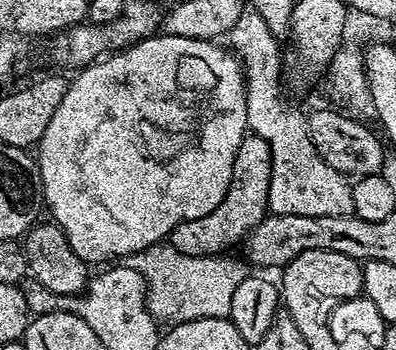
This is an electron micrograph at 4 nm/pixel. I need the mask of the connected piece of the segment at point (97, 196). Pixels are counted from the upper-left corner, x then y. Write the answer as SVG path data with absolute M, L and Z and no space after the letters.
M156 33L147 39L140 39L108 57L102 57L88 67L80 68L77 76L72 76L67 93L63 93L63 101L59 101L59 109L51 116L46 132L37 143L35 158L41 174L41 184L45 194L45 207L51 214L52 222L67 237L71 249L79 253L84 263L108 264L110 261L121 261L126 257L156 247L168 240L170 233L183 221L195 221L195 217L207 217L223 197L227 197L227 189L231 185L231 173L235 169L235 153L239 153L239 145L245 140L249 131L247 121L247 93L245 92L245 73L240 59L232 50L221 48L220 42L212 39L192 39L191 37L171 37Z

